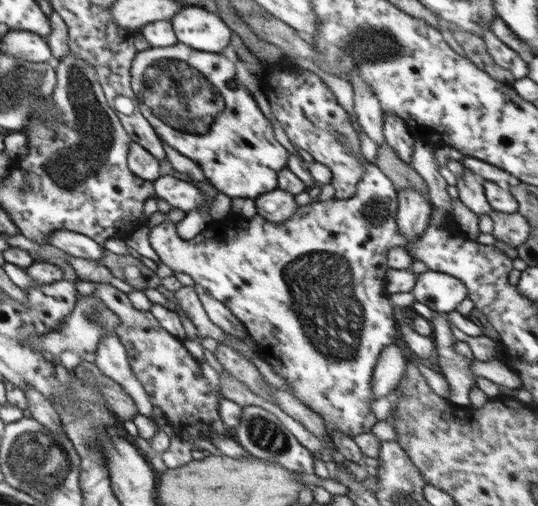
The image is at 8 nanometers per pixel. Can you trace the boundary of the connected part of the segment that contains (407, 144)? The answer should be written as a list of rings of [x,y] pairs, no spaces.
[[[394,114],[383,115],[383,134],[386,143],[396,151],[403,162],[411,163],[415,135],[405,121]]]

